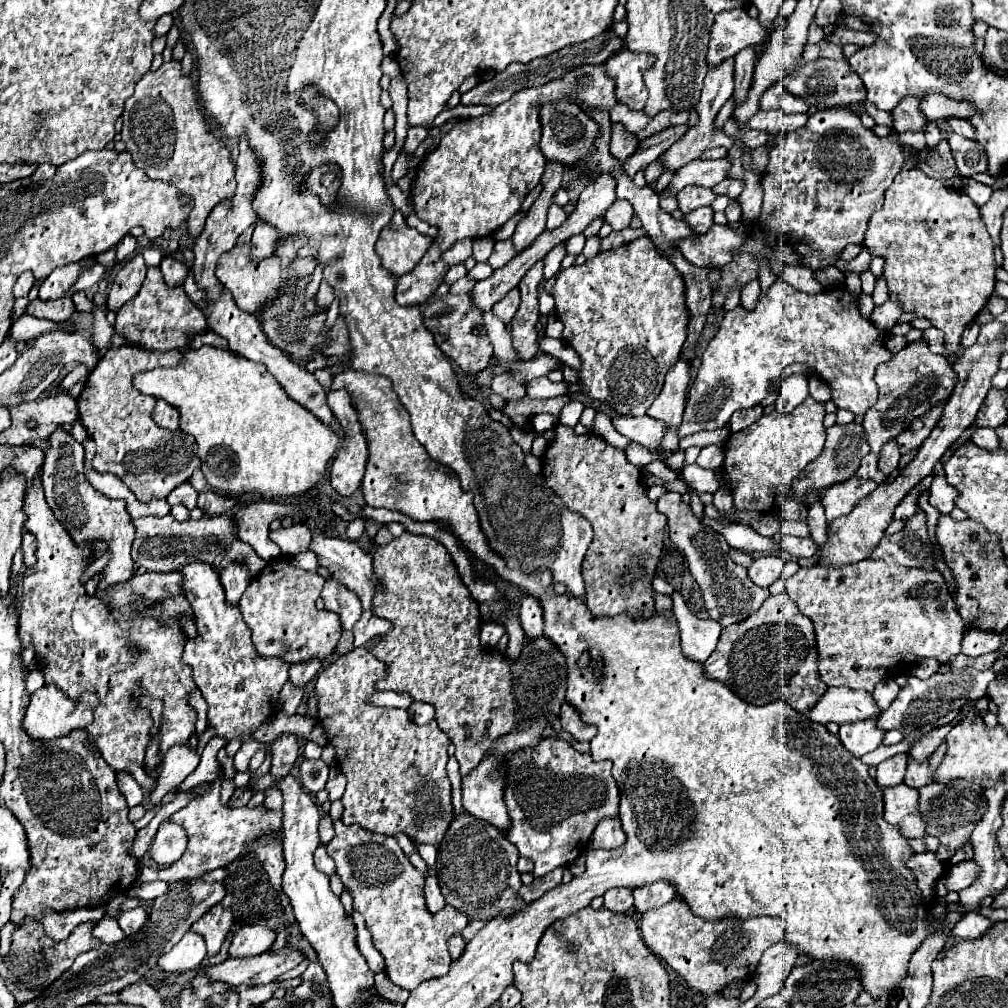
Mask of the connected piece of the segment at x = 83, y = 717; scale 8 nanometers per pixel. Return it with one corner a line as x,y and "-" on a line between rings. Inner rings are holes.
45,685
31,695
31,703
29,703
25,719
23,719
23,729
33,739
41,739
41,741
55,739
59,735
67,735
73,729
85,729
87,725
91,725
95,703
99,703
99,697
93,691
85,691
83,699
79,699
79,703
75,703
73,699
67,699
67,695
63,695
63,691
59,691
57,687

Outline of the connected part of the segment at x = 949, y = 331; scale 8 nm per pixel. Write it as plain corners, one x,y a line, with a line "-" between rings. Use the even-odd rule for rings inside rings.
917,167
901,169
893,185
885,193
885,205
873,213
869,229
861,243
869,249
871,255
885,261
883,275
887,279
889,297
901,305
903,311
913,311
917,317
925,317
933,327
945,333
945,345
949,355
961,345
963,329
977,317
985,307
991,293
995,291
995,259
993,259
993,241
985,229
979,207
973,199
959,189
949,189
939,181
927,177

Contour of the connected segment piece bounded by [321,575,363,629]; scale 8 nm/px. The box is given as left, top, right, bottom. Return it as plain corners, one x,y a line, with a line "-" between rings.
331,575
325,581
321,599
325,601
325,609
327,611
333,611
333,613
339,615
341,625
345,629
351,629
359,621
359,617
363,613
359,597
351,589
343,587
343,583
339,583
337,579
333,579

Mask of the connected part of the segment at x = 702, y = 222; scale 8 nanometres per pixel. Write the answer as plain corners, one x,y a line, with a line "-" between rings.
699,207
697,211
691,211
683,217
691,231
695,233
707,233
713,227
713,209
711,207

